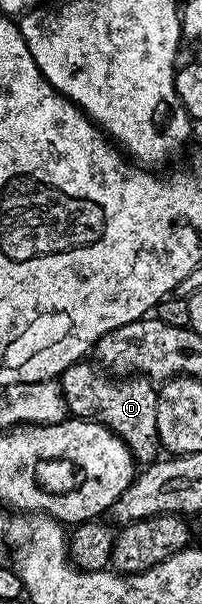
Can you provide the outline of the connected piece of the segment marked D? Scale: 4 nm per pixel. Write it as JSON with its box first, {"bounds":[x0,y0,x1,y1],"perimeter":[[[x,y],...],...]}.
{"bounds":[58,359,161,463],"perimeter":[[[81,359],[66,367],[58,380],[64,402],[73,418],[99,421],[111,433],[124,440],[137,462],[151,463],[161,456],[156,398],[158,389],[149,378],[129,375],[123,379],[113,379],[99,364]]]}

